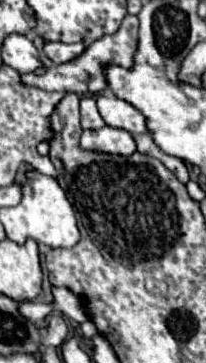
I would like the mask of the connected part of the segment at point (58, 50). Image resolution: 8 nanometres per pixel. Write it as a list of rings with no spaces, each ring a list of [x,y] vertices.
[[[44,42],[44,56],[48,56],[54,64],[62,64],[68,62],[72,58],[76,58],[78,54],[82,54],[86,48],[86,44],[78,42],[78,44],[64,44],[64,42]]]

